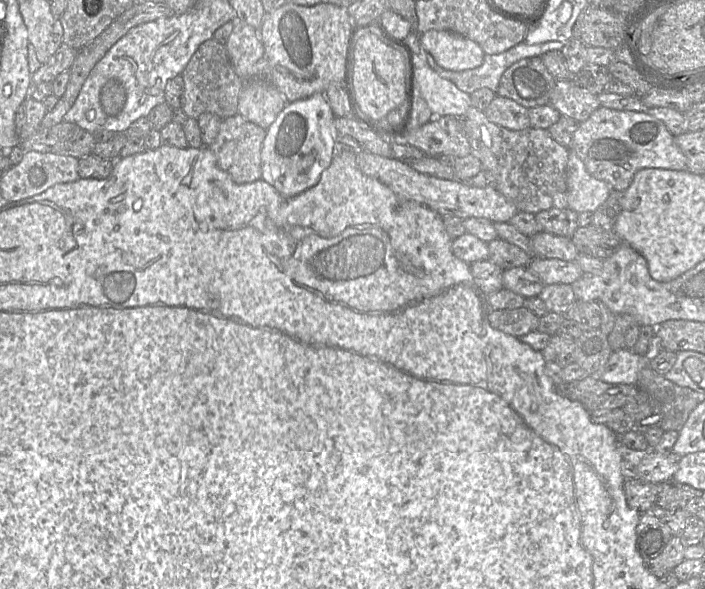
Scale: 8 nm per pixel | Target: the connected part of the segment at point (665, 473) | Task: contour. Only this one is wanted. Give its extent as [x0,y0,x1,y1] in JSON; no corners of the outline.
[635,450,678,484]

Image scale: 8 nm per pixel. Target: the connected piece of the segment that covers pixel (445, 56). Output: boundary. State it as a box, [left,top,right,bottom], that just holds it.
[420,30,485,71]

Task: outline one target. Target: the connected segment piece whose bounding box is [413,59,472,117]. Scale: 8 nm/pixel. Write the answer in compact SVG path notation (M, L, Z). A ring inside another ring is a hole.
M416 59L413 66L413 83L415 92L424 98L434 117L456 116L462 117L472 106L470 94L460 90L453 82L442 78L428 64L417 66Z

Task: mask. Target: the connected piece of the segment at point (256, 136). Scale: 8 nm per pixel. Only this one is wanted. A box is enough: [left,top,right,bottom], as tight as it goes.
[208,114,266,183]

